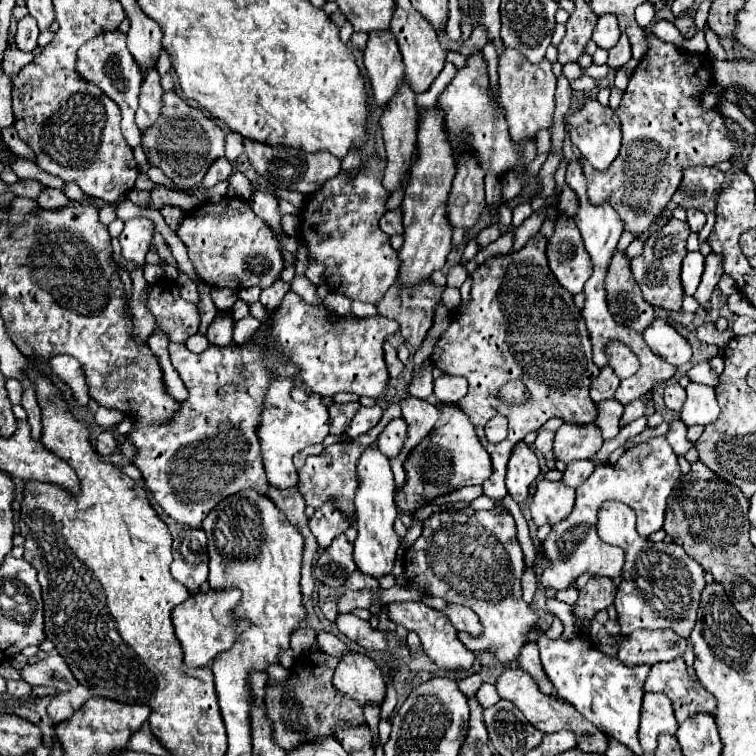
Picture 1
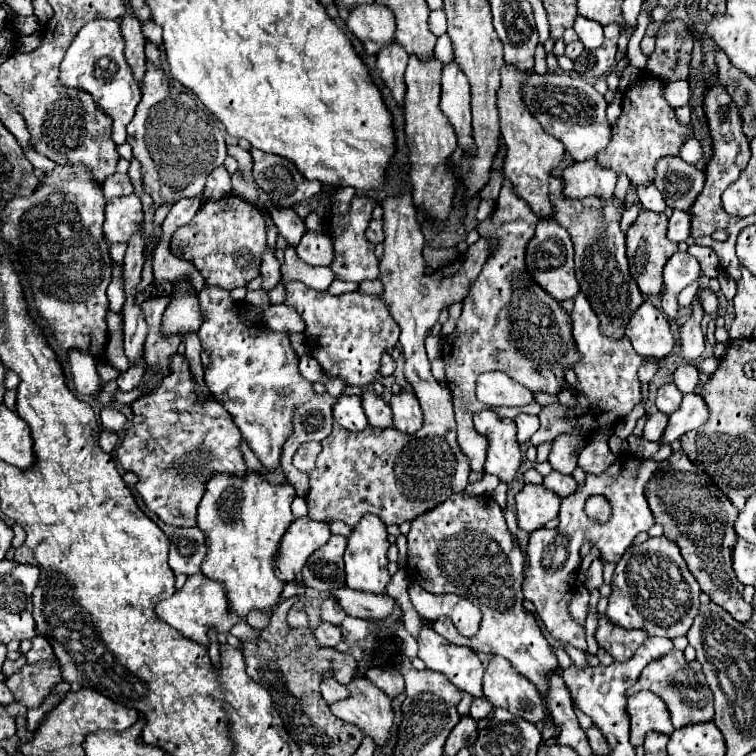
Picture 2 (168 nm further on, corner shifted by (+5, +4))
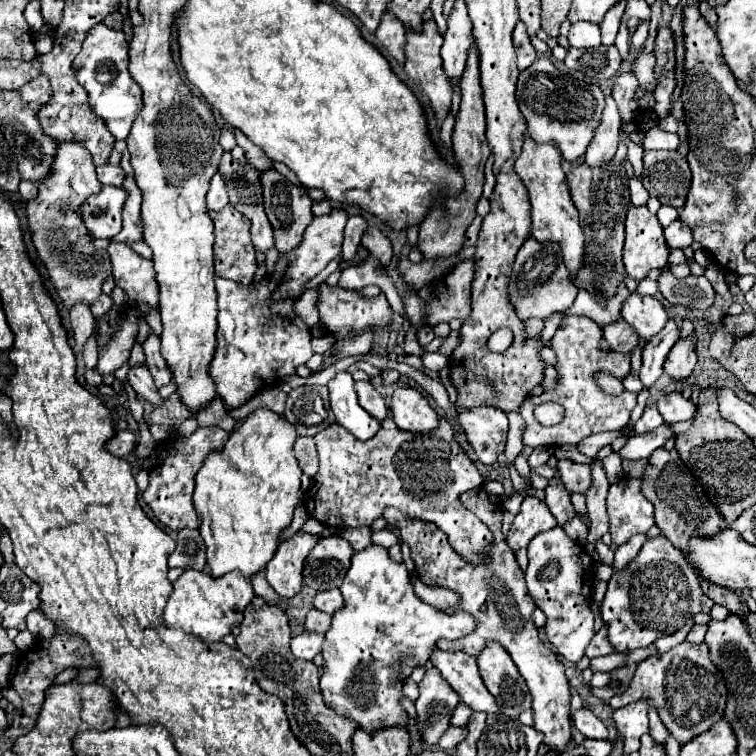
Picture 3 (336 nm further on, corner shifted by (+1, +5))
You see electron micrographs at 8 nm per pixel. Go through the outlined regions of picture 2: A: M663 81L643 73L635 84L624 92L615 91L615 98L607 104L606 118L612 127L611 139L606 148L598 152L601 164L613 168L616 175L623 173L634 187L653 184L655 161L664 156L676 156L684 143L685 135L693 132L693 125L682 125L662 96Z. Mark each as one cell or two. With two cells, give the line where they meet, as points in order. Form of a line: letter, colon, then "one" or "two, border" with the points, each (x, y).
A: two, border (623, 92), (620, 113), (614, 127)

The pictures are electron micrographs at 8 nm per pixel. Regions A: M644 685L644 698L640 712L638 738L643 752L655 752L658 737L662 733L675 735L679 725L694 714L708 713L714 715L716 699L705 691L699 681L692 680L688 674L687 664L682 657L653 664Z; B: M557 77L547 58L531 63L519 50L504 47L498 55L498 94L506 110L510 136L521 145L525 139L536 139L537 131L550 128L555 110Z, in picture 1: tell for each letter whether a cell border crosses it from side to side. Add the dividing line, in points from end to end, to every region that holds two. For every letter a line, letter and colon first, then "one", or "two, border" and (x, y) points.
A: two, border (646, 693), (662, 692), (670, 700), (674, 717), (679, 724)
B: one

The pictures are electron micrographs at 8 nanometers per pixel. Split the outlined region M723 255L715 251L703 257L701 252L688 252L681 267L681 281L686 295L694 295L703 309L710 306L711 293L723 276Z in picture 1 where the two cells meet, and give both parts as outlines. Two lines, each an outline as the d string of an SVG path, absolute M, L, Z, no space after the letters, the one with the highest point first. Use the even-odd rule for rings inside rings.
M688 252L681 267L681 281L686 295L695 295L704 272L704 260L701 252Z
M711 251L704 258L704 272L694 297L696 301L699 301L703 309L708 309L712 298L711 293L718 287L719 279L723 276L725 269L723 269L723 255Z

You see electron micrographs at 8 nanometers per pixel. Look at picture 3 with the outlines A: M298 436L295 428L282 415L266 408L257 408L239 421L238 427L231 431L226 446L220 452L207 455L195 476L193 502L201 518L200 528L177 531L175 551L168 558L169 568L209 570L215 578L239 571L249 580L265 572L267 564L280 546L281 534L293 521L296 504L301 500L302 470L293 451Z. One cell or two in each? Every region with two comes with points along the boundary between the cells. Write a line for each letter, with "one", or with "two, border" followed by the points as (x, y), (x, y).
A: two, border (199, 528), (198, 530), (206, 549), (207, 569)

